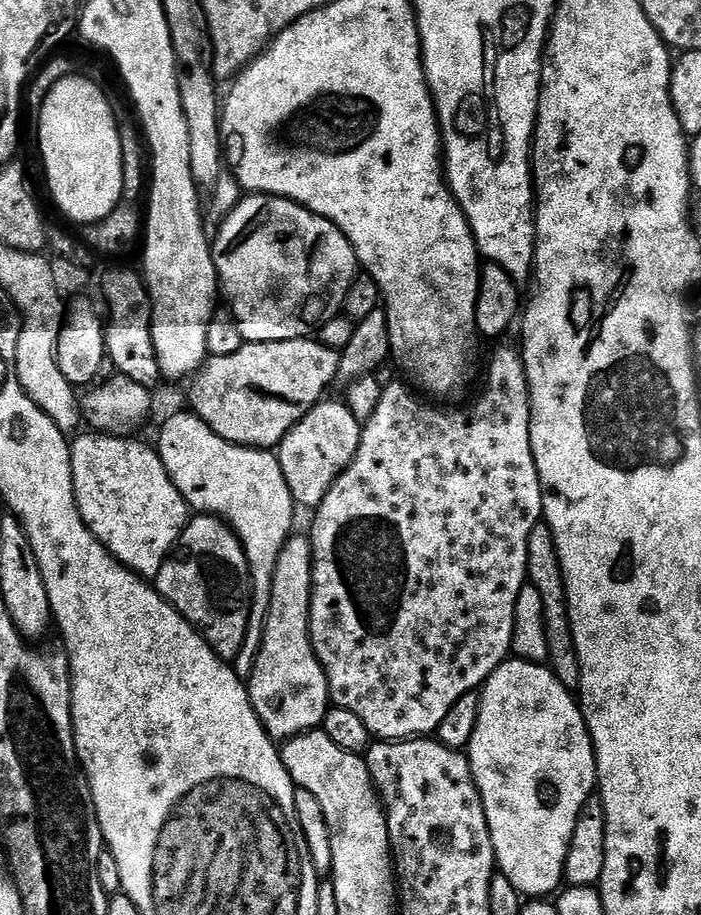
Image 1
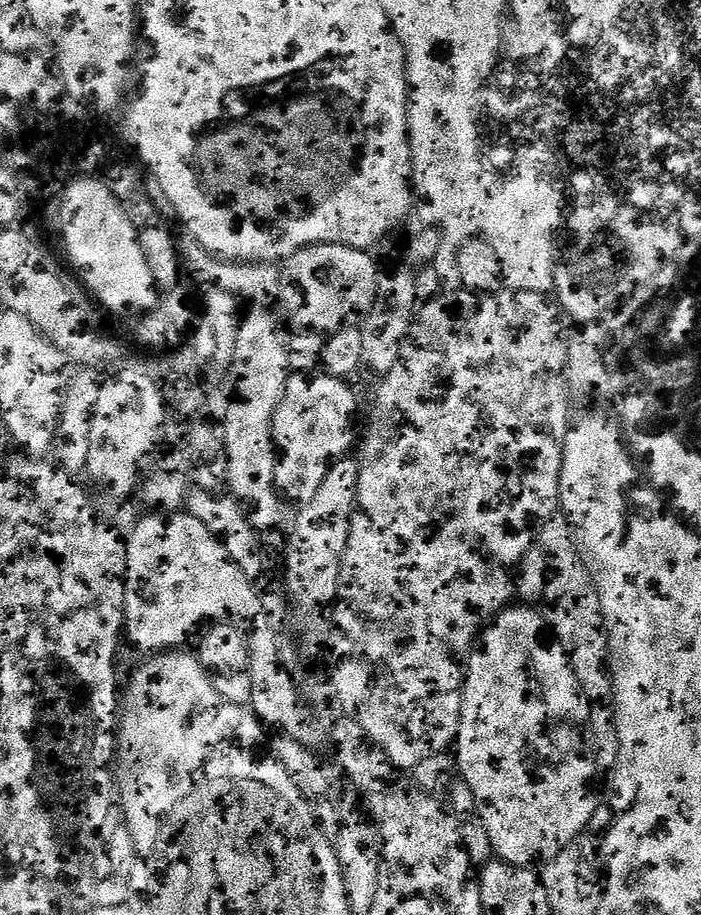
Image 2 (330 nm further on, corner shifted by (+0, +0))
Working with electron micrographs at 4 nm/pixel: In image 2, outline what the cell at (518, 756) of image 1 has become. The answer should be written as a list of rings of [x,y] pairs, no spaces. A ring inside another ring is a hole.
[[[516,607],[505,608],[499,616],[495,617],[494,622],[489,623],[483,629],[482,643],[467,657],[462,710],[460,711],[460,729],[456,735],[454,755],[459,779],[468,784],[470,790],[474,790],[474,802],[478,802],[478,814],[482,818],[482,823],[486,825],[486,831],[490,834],[493,853],[499,859],[505,860],[507,864],[536,866],[536,863],[539,865],[541,862],[554,859],[566,846],[570,846],[570,842],[585,835],[586,829],[591,825],[592,815],[596,813],[598,807],[596,792],[592,789],[592,783],[596,780],[598,769],[595,755],[590,751],[590,744],[586,739],[586,729],[588,720],[592,717],[593,705],[585,696],[584,691],[580,689],[580,683],[572,669],[572,663],[568,660],[568,653],[564,651],[564,645],[550,635],[543,615],[539,611],[535,612],[537,610],[535,607]]]

